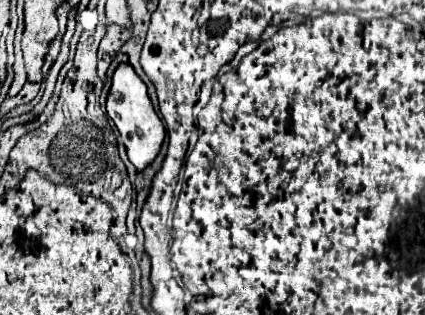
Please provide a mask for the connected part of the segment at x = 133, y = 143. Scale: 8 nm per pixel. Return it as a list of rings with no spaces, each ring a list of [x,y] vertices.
[[[120,65],[114,73],[112,89],[110,89],[110,95],[106,101],[106,113],[120,131],[120,139],[126,147],[130,163],[138,171],[144,171],[160,153],[166,133],[164,133],[162,121],[158,119],[158,115],[150,103],[150,97],[146,93],[146,85],[142,83],[142,79],[134,73],[134,69],[130,65]]]

